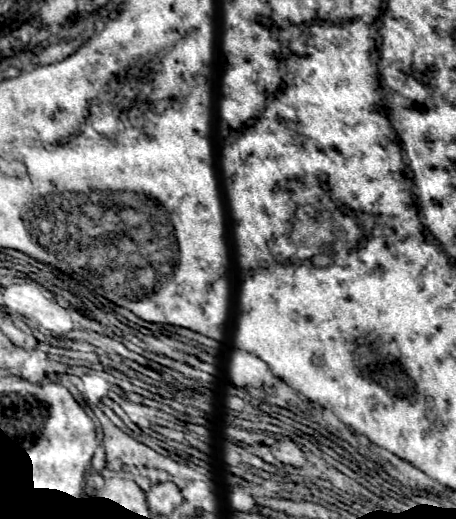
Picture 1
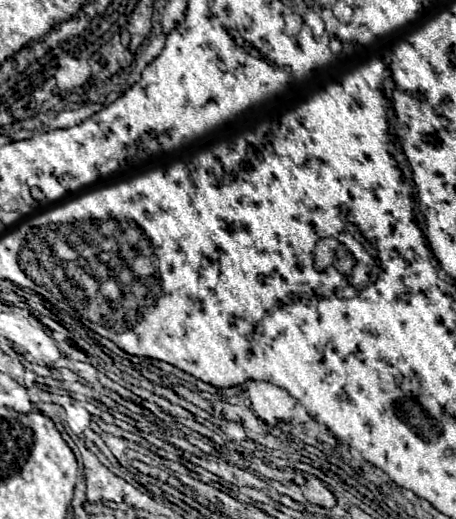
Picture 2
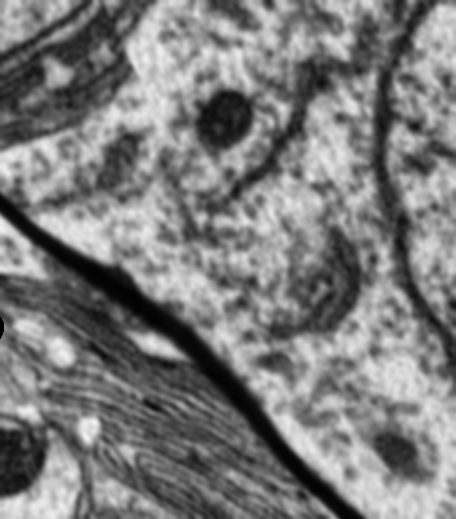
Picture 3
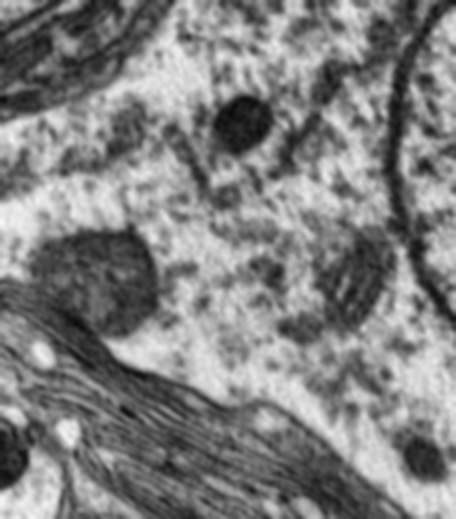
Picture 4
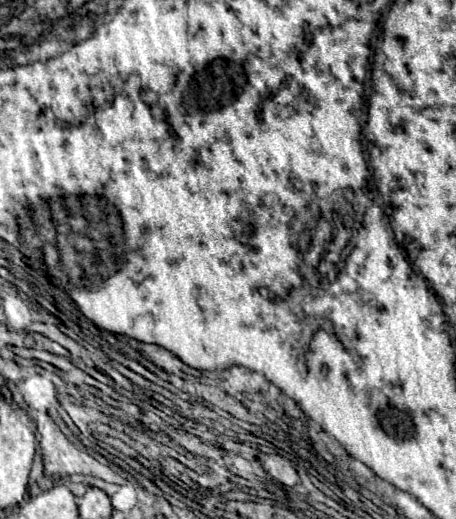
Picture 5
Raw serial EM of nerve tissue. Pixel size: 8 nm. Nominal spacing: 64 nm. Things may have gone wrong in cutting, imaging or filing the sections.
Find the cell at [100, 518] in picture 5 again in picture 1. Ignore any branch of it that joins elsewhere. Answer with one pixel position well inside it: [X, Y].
[164, 496]

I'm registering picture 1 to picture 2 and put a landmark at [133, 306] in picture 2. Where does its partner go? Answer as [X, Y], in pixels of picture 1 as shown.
[149, 275]

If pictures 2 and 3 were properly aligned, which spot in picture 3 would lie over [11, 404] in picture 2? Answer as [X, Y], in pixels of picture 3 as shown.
[23, 415]

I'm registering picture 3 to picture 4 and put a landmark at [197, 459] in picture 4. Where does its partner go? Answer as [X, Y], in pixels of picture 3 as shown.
[221, 452]

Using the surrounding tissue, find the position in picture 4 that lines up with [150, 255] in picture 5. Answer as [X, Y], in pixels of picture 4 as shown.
[177, 297]

